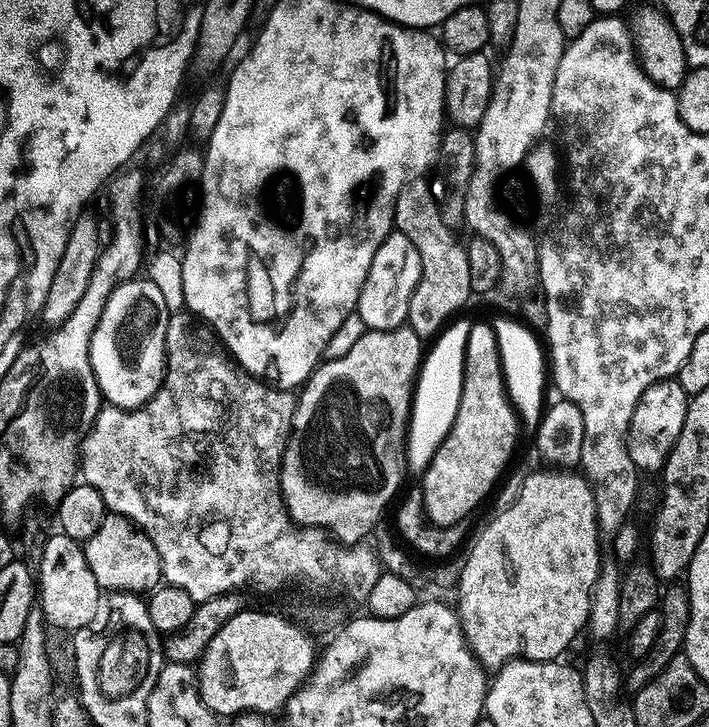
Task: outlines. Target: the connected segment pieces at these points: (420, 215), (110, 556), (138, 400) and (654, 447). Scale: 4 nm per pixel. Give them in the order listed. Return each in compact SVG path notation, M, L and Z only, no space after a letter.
M417 178L408 181L406 187L400 191L396 199L396 223L395 231L406 234L410 242L414 242L414 250L418 250L420 259L420 281L410 298L410 310L408 311L407 327L414 330L421 338L432 338L437 335L457 315L455 313L467 302L473 299L474 293L470 286L470 265L467 261L467 247L461 242L452 227L442 220L440 204L432 197L428 189L427 179Z
M108 512L102 518L102 526L98 526L90 539L83 541L82 547L94 578L101 589L109 593L147 594L161 583L160 559L158 550L154 550L154 542L150 542L148 535L132 521L116 512Z
M133 278L119 284L112 291L102 312L98 326L92 331L90 342L90 366L100 387L101 397L111 407L131 410L141 408L164 385L166 363L166 326L170 311L161 291L149 278Z
M676 378L654 382L644 391L642 398L638 398L638 406L634 406L628 427L628 449L630 458L641 473L659 473L663 469L670 450L674 450L674 442L678 442L678 434L682 434L682 422L686 422L689 399Z

